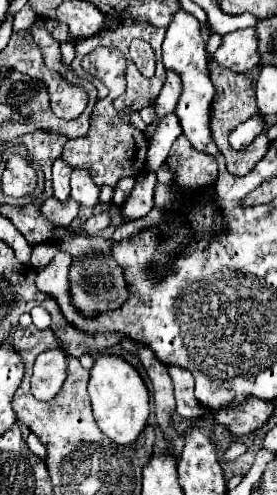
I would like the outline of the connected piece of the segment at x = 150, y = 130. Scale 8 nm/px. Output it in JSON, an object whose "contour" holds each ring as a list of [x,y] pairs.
{"contour":[[[168,69],[168,71],[166,71],[166,81],[164,81],[164,85],[162,85],[162,91],[160,91],[160,95],[158,95],[158,99],[156,99],[156,103],[154,103],[156,119],[154,119],[150,125],[146,125],[146,129],[144,129],[146,139],[150,139],[150,137],[154,135],[156,127],[160,125],[160,121],[162,121],[168,113],[174,113],[180,95],[182,95],[182,79],[180,79],[178,73],[174,73],[172,69]]]}

